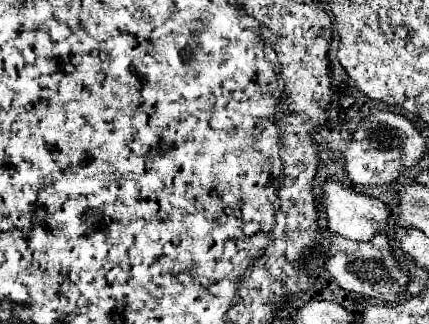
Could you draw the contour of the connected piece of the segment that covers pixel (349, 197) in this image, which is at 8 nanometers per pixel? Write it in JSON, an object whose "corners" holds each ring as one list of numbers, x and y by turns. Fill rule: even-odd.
{"corners":[[329,178,321,184,321,200,325,206,327,224,329,224,331,232,337,232,351,240,369,240,375,234,385,230,389,208,381,200,365,196,365,194,353,190,351,186,343,186,341,182,337,182,333,178]]}

